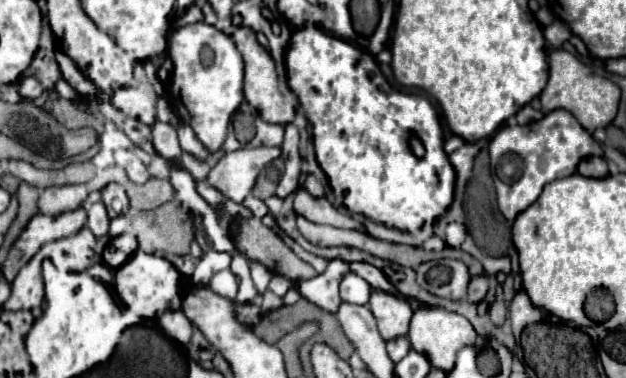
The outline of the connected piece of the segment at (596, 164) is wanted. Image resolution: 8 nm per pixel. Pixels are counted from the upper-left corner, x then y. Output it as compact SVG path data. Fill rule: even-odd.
M586 157L586 159L578 165L578 173L584 175L584 177L600 179L600 177L606 177L610 171L608 171L606 159L602 159L602 157Z

